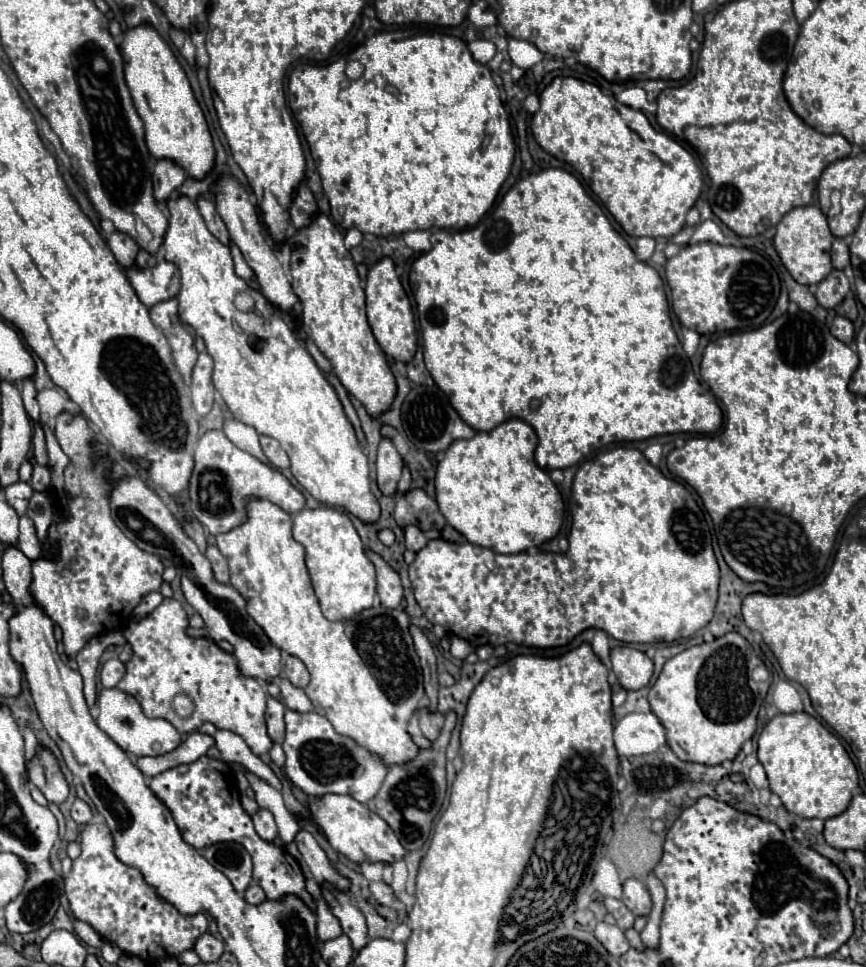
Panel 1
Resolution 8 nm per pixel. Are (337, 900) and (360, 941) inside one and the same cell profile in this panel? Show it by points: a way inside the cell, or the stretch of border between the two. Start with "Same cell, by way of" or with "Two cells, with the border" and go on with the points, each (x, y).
Same cell, by way of (360, 937)

